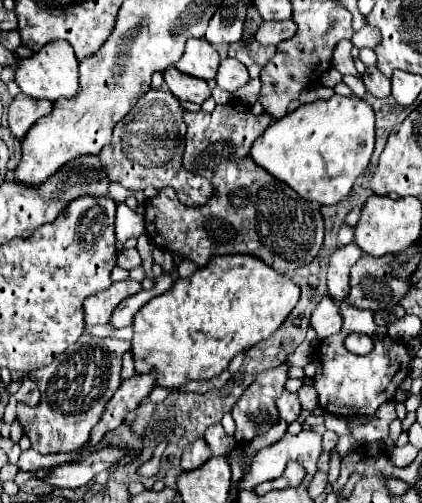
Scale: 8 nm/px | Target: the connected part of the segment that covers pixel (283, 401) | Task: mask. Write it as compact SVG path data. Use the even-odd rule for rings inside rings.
M284 391L278 399L278 411L282 419L296 419L300 415L300 401L296 397L296 393L288 393Z

